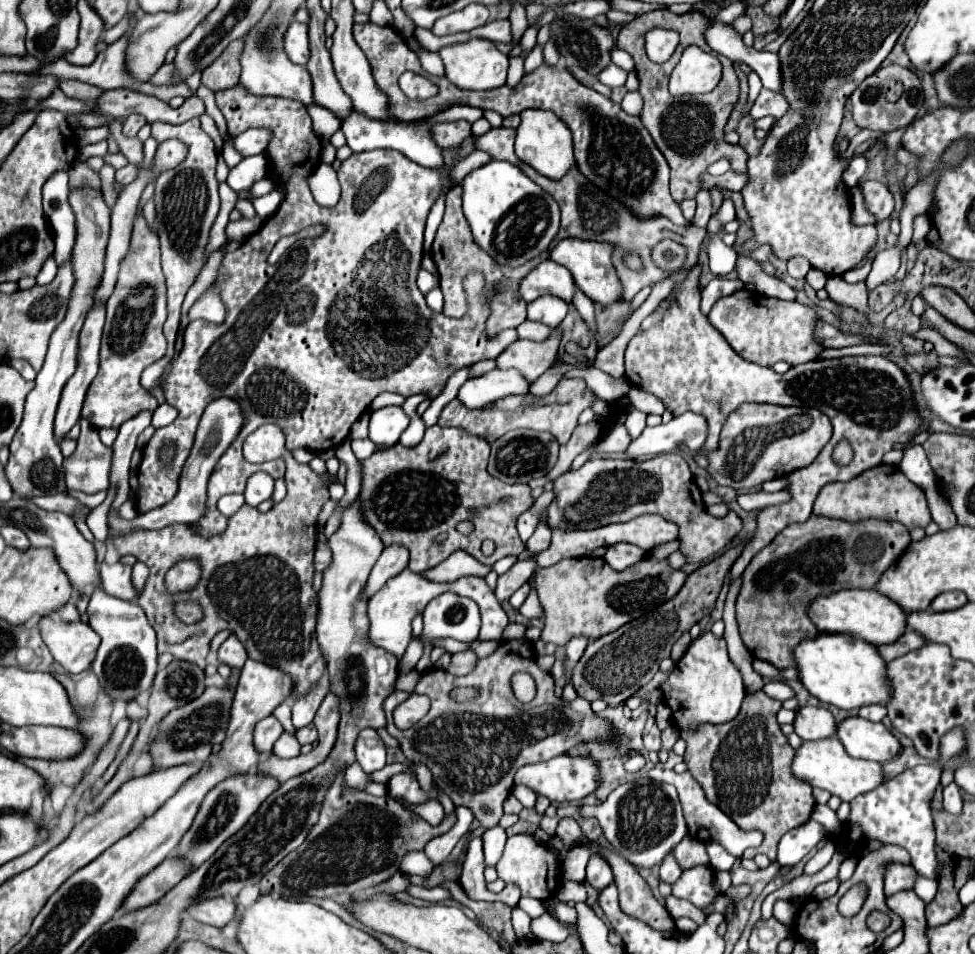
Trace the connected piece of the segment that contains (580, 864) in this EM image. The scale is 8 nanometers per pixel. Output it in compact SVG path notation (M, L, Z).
M573 847L563 861L563 875L571 881L585 881L585 867L589 861L589 851L585 847Z

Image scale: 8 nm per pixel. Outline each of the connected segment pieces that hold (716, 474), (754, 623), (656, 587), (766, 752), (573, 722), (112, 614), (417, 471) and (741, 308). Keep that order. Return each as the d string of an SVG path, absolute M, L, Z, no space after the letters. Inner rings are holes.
M745 403L741 405L735 413L729 415L723 431L721 431L721 441L719 447L711 453L705 453L709 459L709 475L719 483L719 485L729 485L733 489L753 489L761 485L763 481L783 477L795 469L807 467L813 463L813 459L819 455L819 451L825 447L829 441L833 429L829 423L829 417L821 413L815 407L781 407L781 405L751 405Z
M811 515L805 523L793 523L783 529L765 549L761 549L743 573L743 583L737 595L737 623L745 647L753 657L769 661L775 667L797 667L793 649L805 641L819 637L819 629L809 621L809 605L819 595L837 593L841 589L875 589L881 575L905 553L909 547L909 533L901 523L867 519L861 523L847 523Z
M601 557L561 559L553 567L537 569L533 575L533 589L543 607L545 627L541 641L565 647L573 637L587 637L589 641L603 637L673 599L681 591L681 585L685 585L685 577L681 569L671 569L667 561L655 563L651 559L641 559L631 569L619 573Z
M759 691L759 701L757 693L747 693L743 707L733 721L721 725L705 723L697 725L693 731L681 731L681 737L687 741L685 763L703 787L705 797L727 817L731 817L743 831L757 829L765 835L763 845L759 849L745 851L743 857L753 859L757 853L763 853L771 859L771 863L777 861L779 839L789 829L807 823L815 809L811 785L799 777L793 777L791 763L795 749L789 745L775 719L779 709L781 701L767 697L763 691Z
M525 637L503 641L493 655L479 659L477 667L465 677L453 677L441 669L425 671L415 691L431 699L429 713L411 729L397 729L393 723L393 709L399 701L405 701L409 693L395 691L385 699L387 731L401 743L403 753L415 765L425 763L431 769L433 781L451 797L455 807L469 807L485 829L495 827L503 815L499 807L511 793L513 775L521 765L567 755L583 741L629 745L629 737L619 737L613 721L599 717L583 697L575 701L555 697L553 677L535 665L533 647ZM519 671L529 673L537 683L537 695L531 703L521 703L513 695L511 677ZM461 685L481 685L481 695L471 703L451 701L449 693Z
M99 585L95 587L89 601L89 625L101 637L101 645L93 659L93 673L99 677L101 687L113 699L133 699L141 691L151 689L153 677L157 673L157 641L153 627L147 621L145 611L133 601L121 601L107 595Z
M433 425L415 447L395 445L385 451L375 451L363 465L361 501L367 521L375 527L385 545L401 543L409 549L409 569L423 573L437 567L457 549L467 549L477 561L493 565L507 555L521 555L523 541L517 535L515 521L521 513L533 507L529 485L507 485L497 481L487 471L489 443L465 433L463 429ZM503 497L507 501L503 501ZM477 507L479 515L469 517L467 509ZM461 521L471 521L473 531L463 535L457 531ZM447 533L443 543L435 543L437 535ZM493 539L497 549L491 557L483 557L481 543Z
M741 289L719 299L707 319L743 359L763 367L773 367L777 361L785 361L791 367L803 365L819 359L821 351L825 349L813 341L813 325L817 325L819 315L809 305L799 301L769 299L761 293Z

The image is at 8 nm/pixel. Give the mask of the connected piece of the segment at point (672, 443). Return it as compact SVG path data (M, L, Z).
M683 413L665 425L645 427L643 433L627 445L625 457L639 459L643 455L655 457L659 453L679 451L679 443L685 443L689 451L705 443L705 419L701 415Z

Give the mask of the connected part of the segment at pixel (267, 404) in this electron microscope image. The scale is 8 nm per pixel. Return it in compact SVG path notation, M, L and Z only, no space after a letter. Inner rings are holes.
M239 84L231 89L216 92L215 98L217 107L219 107L221 113L225 115L227 131L232 137L252 127L255 127L255 129L257 129L257 127L265 127L265 129L269 129L269 131L273 133L273 137L271 137L271 141L269 141L269 145L267 145L267 149L265 149L267 159L269 159L269 163L271 163L271 175L269 175L269 179L285 189L285 199L283 199L281 207L275 211L275 217L273 217L273 215L267 217L265 223L261 225L261 229L259 229L257 233L253 233L251 237L247 237L245 243L243 243L239 249L235 249L235 251L231 251L231 253L227 253L227 255L223 257L223 261L221 261L221 265L219 265L219 271L217 271L217 279L215 279L215 283L213 283L211 287L219 289L219 295L221 295L221 299L223 299L223 303L225 303L225 307L227 307L225 321L219 323L219 325L209 323L209 321L193 321L193 323L187 325L185 335L183 335L183 349L181 349L181 353L177 353L177 359L171 361L171 369L165 373L163 383L161 383L165 401L167 401L169 405L173 405L173 407L179 411L179 415L177 415L177 419L175 419L171 425L161 427L161 429L155 431L155 435L151 437L151 441L149 441L147 447L145 447L145 455L143 455L143 461L141 461L141 465L139 465L139 493L141 493L141 495L139 495L139 499L137 499L137 509L139 509L139 513L147 513L147 511L151 511L151 509L157 509L157 507L165 505L169 499L173 499L173 497L177 495L177 489L179 489L179 475L181 475L181 469L183 469L185 459L189 457L189 451L191 451L191 445L193 445L193 437L195 437L195 429L197 429L197 423L199 423L199 419L201 419L203 409L207 407L207 403L209 403L211 399L223 397L223 395L229 395L229 397L233 397L233 399L239 401L241 411L243 411L243 417L245 417L243 429L241 429L241 433L237 435L237 439L231 443L229 451L225 451L225 455L219 459L219 463L215 465L215 469L213 469L213 473L211 473L211 479L209 479L209 485L207 485L209 509L207 509L205 517L201 517L201 521L192 524L195 531L203 538L221 534L227 528L228 519L216 508L217 499L219 499L221 495L227 495L227 493L243 493L243 491L245 491L245 485L247 485L247 479L249 479L253 473L257 473L261 470L270 474L275 480L284 477L286 466L283 459L279 458L262 464L259 463L259 465L253 465L253 463L247 463L247 461L245 461L245 457L243 457L243 441L245 441L245 437L247 437L249 433L253 433L257 427L265 425L265 423L273 423L273 425L281 427L281 430L285 433L285 445L287 450L292 451L297 449L297 447L307 447L307 449L317 449L317 451L319 451L319 449L325 449L325 451L327 451L327 449L331 449L331 447L341 445L341 443L349 437L351 425L365 413L365 409L369 409L371 401L373 401L379 393L391 391L391 393L399 393L399 395L403 395L403 397L421 393L421 395L427 395L429 399L433 399L433 397L441 395L441 391L445 389L447 379L449 379L455 371L465 369L465 367L469 367L469 365L473 365L473 363L477 363L477 361L483 361L483 359L495 359L495 357L499 357L513 341L517 341L517 331L515 331L515 329L505 329L505 331L497 333L497 337L493 337L493 339L489 339L489 337L485 335L485 319L487 319L489 311L487 311L487 305L485 305L483 275L481 275L481 273L475 271L475 273L471 273L471 275L465 277L465 291L467 291L467 297L469 297L469 299L475 299L475 303L469 301L469 311L471 311L471 309L475 309L475 311L469 313L469 319L457 319L457 337L433 337L433 321L429 321L429 319L431 319L431 309L429 309L429 305L425 303L423 293L421 293L421 291L417 289L417 285L415 285L415 277L417 277L417 271L419 271L419 265L421 265L421 257L423 257L423 231L425 231L427 215L429 215L433 203L437 201L439 193L443 191L443 181L445 181L445 179L451 179L453 167L455 167L461 159L465 159L469 153L473 153L473 151L477 149L477 147L473 145L473 141L477 141L477 135L467 137L467 139L459 145L459 149L443 149L445 169L425 169L425 167L421 167L421 165L409 161L409 159L407 159L405 155L401 155L399 151L363 151L363 153L353 153L348 159L342 162L341 169L337 171L339 183L341 183L341 199L339 199L339 203L337 203L335 207L305 205L305 165L317 165L317 163L319 163L319 153L321 153L321 141L317 139L317 135L315 135L315 131L313 131L313 127L311 127L311 117L309 117L305 105L301 105L299 101L293 101L293 99L283 99L283 97L257 97L257 95L251 95L251 93ZM311 225L325 225L325 233L319 235L319 237L313 237L313 239L307 237L307 239L295 241L293 247L289 247L289 249L283 253L283 257L281 257L275 265L269 265L269 263L267 263L267 257L269 257L273 245L275 245L281 237L285 237L285 235L295 235L295 233L299 233L299 231L303 231L303 229L307 229L307 227L311 227ZM167 441L175 441L175 443L177 443L177 457L175 457L175 461L173 461L173 465L171 465L169 469L161 469L161 465L159 465L159 461L157 461L157 453L159 453L159 449L163 447L163 443L167 443Z

